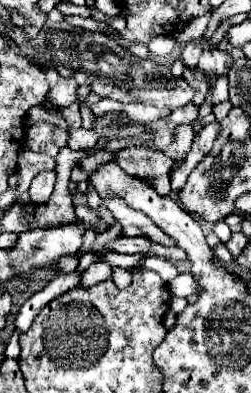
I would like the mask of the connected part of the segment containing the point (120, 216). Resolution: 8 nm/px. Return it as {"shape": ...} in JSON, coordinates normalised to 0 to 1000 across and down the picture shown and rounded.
{"shape":[[[418,499],[410,519],[450,539],[458,560],[490,580],[490,595],[474,606],[586,601],[649,626],[697,626],[697,616],[665,595],[649,595],[649,585],[602,555],[586,555],[586,550],[570,550],[570,539],[506,524],[498,509],[482,509],[474,499]]]}

